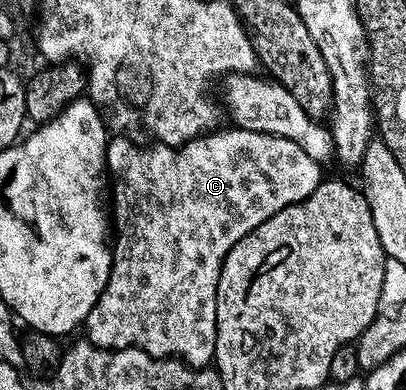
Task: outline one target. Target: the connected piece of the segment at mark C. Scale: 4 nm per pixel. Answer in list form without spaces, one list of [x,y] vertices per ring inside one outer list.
[[[228,127],[210,130],[205,135],[197,136],[194,140],[189,140],[180,146],[170,146],[157,142],[152,145],[154,148],[144,148],[143,145],[132,144],[129,140],[110,139],[108,141],[105,150],[105,167],[108,179],[111,181],[111,220],[115,225],[115,239],[111,244],[113,265],[109,268],[107,286],[103,286],[103,294],[99,294],[91,314],[87,314],[83,325],[84,335],[95,346],[110,350],[114,348],[142,348],[149,356],[184,360],[192,368],[203,368],[214,363],[215,334],[217,333],[217,323],[215,322],[217,287],[221,277],[221,264],[225,260],[225,256],[231,250],[231,246],[235,246],[235,242],[239,242],[239,238],[243,238],[255,226],[267,222],[269,216],[312,196],[313,191],[319,187],[323,179],[322,165],[313,161],[311,154],[299,150],[299,146],[295,146],[295,142],[271,134],[252,132],[246,128]]]

